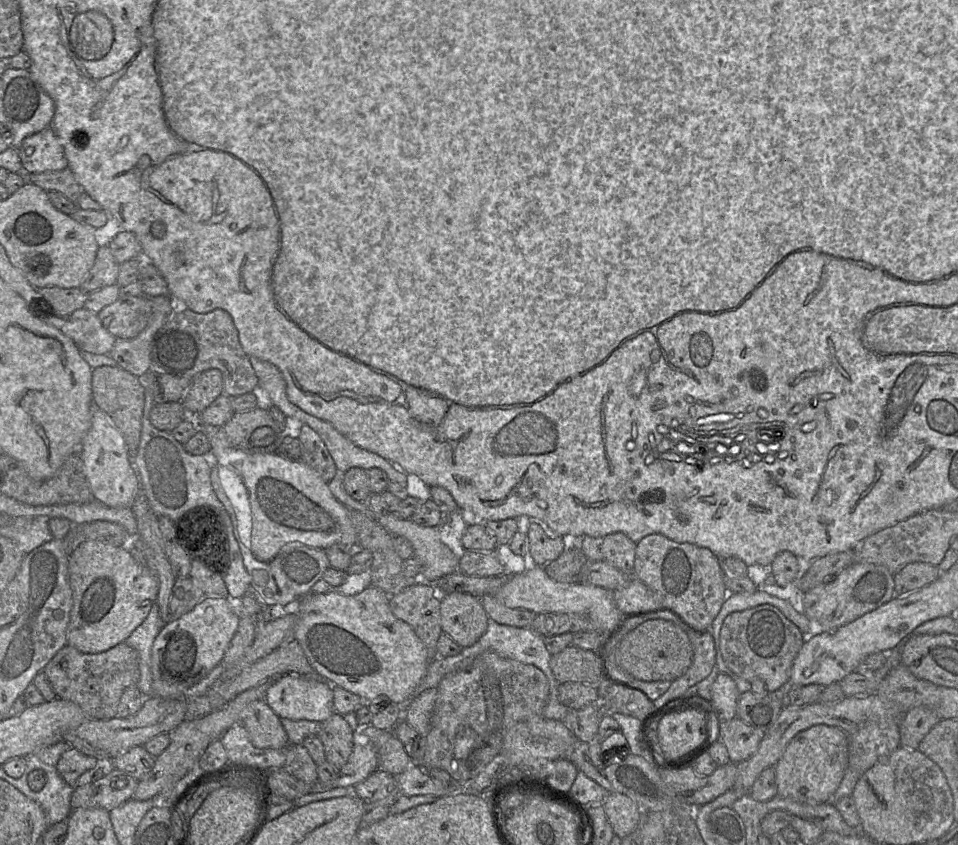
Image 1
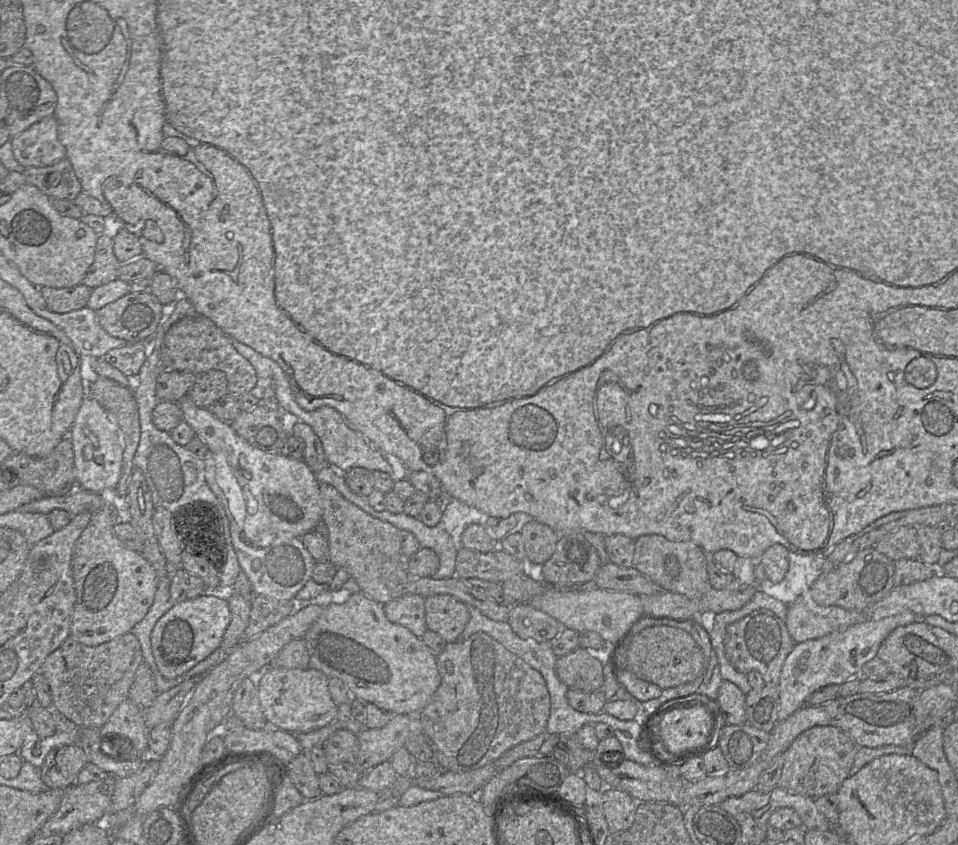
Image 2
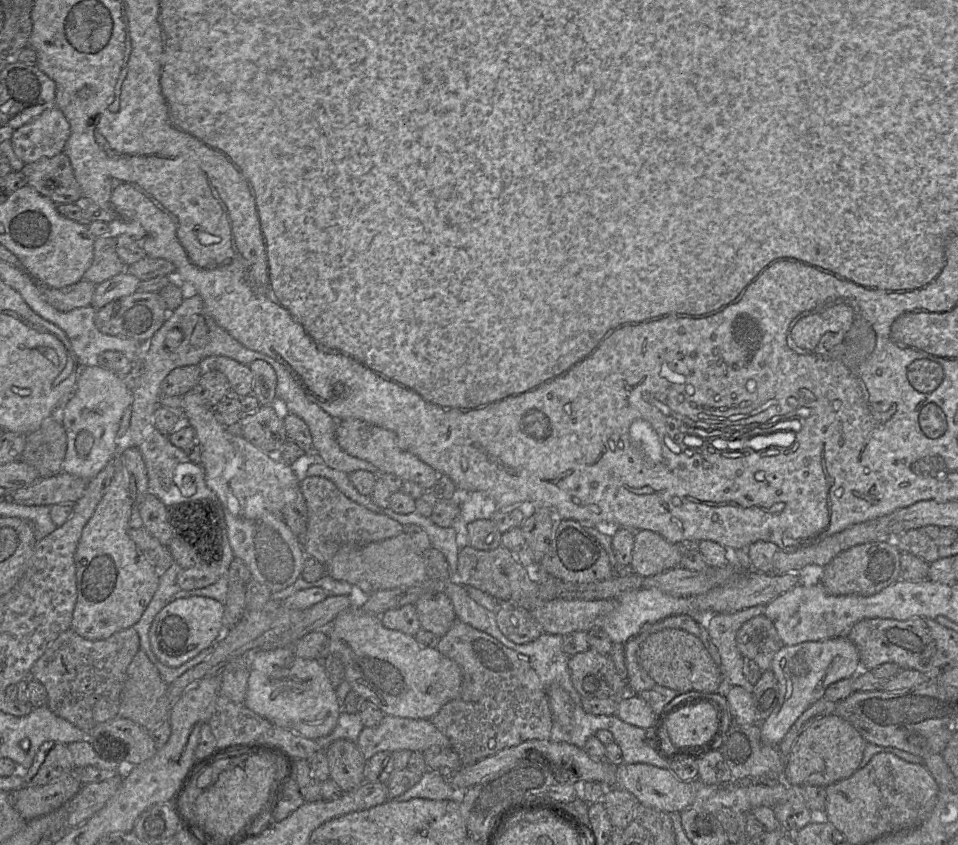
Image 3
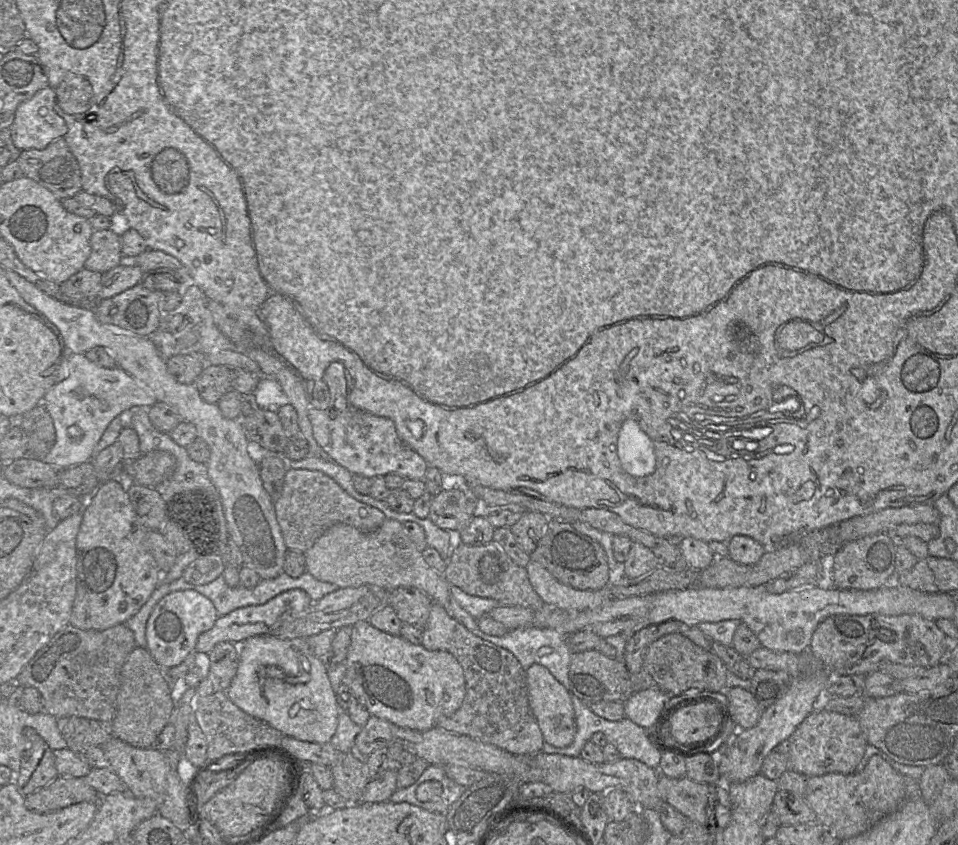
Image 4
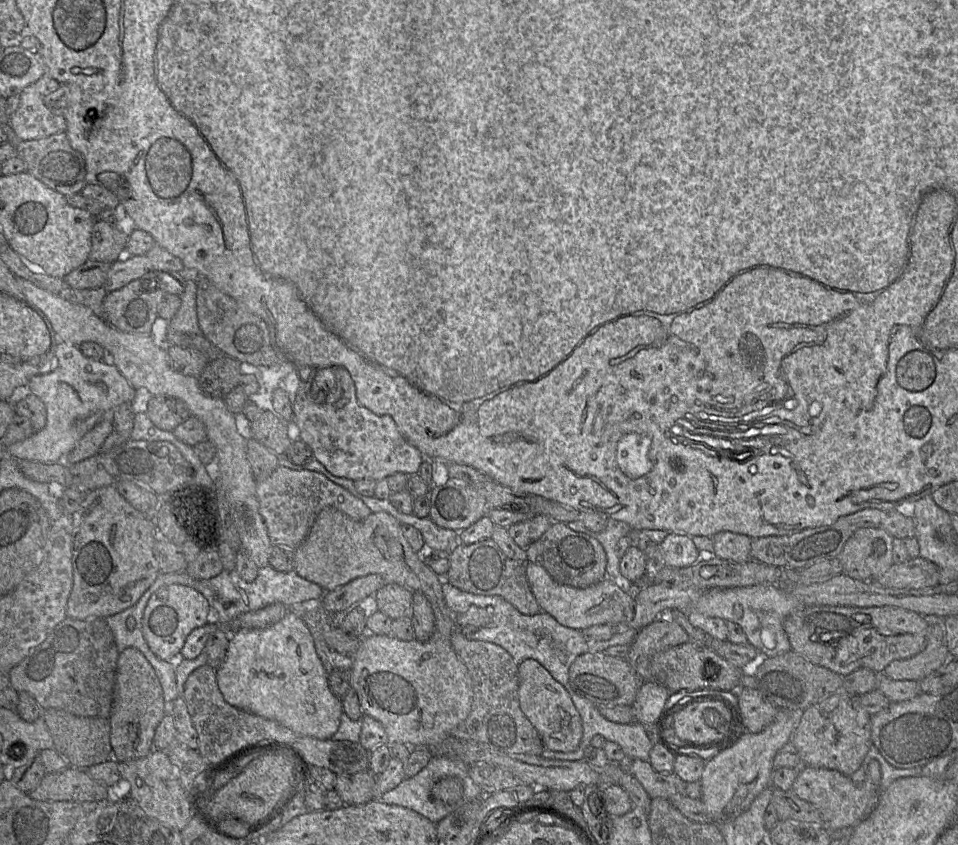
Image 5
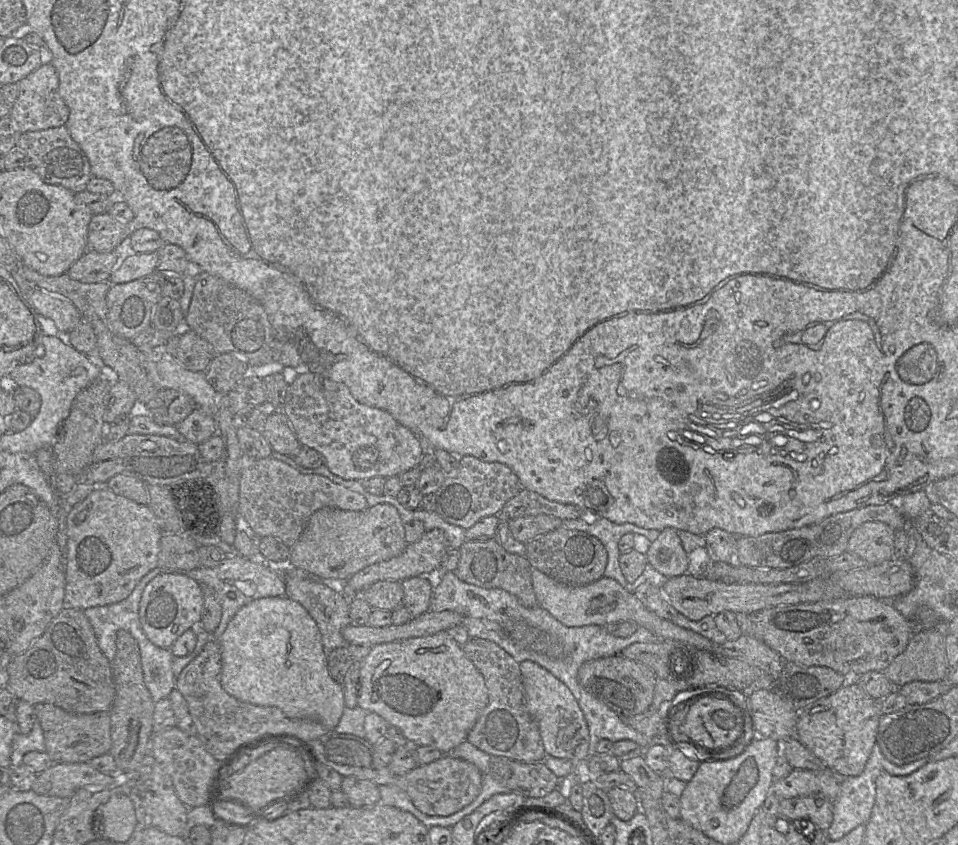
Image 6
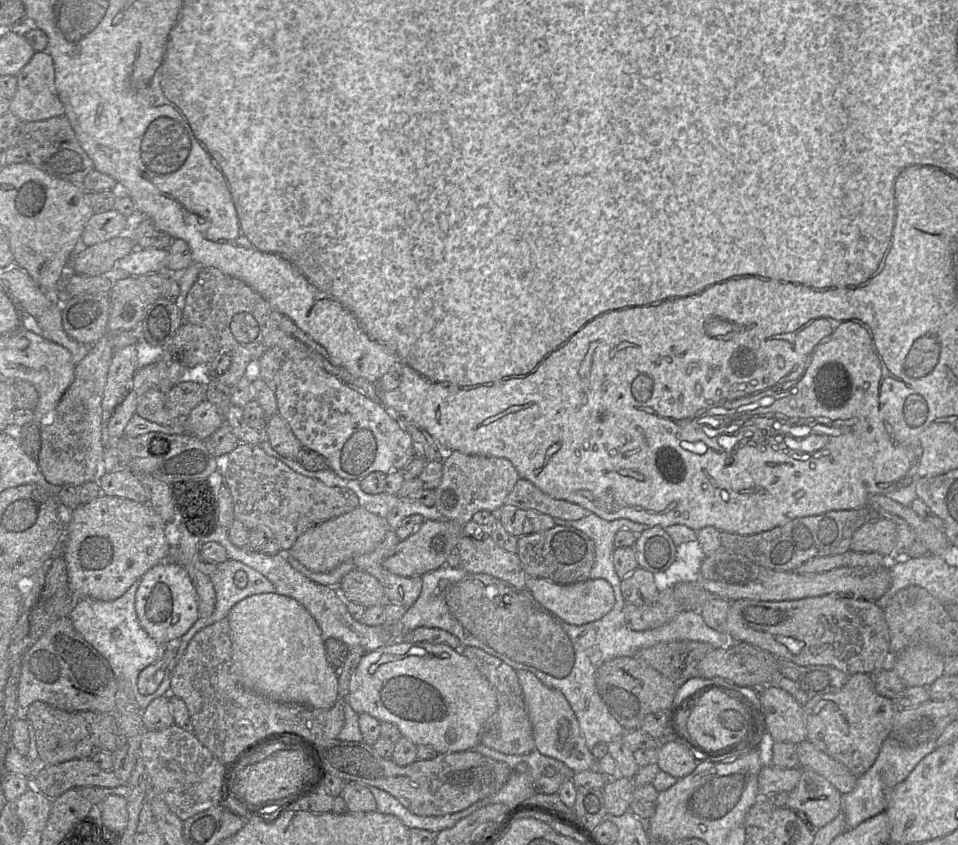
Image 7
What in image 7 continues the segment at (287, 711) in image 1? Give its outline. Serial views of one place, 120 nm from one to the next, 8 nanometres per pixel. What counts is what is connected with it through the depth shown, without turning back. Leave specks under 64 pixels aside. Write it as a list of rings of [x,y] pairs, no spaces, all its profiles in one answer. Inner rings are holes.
[[[263,593],[238,602],[228,614],[232,673],[244,688],[269,699],[327,709],[340,698],[338,672],[329,663],[321,629],[294,598]]]

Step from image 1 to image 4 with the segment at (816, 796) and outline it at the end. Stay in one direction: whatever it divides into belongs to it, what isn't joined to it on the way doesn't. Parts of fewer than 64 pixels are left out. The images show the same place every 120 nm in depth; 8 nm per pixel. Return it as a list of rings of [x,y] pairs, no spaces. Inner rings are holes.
[[[822,708],[813,710],[788,738],[789,766],[806,777],[827,773],[850,775],[861,761],[866,746],[866,736],[856,716],[848,716]]]

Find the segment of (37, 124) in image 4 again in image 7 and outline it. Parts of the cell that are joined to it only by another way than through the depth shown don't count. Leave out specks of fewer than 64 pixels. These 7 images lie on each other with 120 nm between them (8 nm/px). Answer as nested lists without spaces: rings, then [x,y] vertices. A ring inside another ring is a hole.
[[[47,51],[35,52],[31,60],[19,71],[17,89],[10,100],[9,112],[24,122],[46,120],[65,114],[65,108],[57,93],[55,70],[51,55]]]

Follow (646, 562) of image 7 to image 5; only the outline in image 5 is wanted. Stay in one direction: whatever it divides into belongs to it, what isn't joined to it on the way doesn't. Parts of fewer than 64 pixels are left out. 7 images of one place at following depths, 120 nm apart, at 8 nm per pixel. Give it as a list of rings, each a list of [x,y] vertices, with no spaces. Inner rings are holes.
[[[669,533],[659,544],[665,567],[685,568],[700,560],[701,554],[691,537]]]

